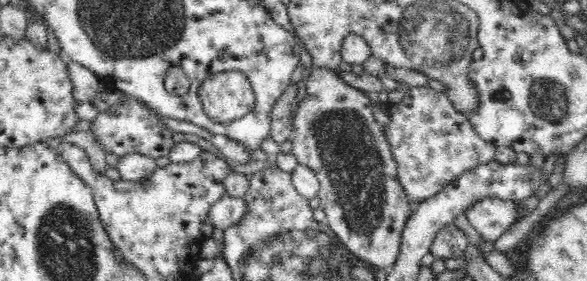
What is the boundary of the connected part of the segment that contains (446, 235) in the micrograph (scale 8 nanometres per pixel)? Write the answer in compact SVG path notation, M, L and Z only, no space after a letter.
M446 223L432 242L430 253L435 258L456 259L462 256L469 246L469 239L466 233L458 228L455 223Z

